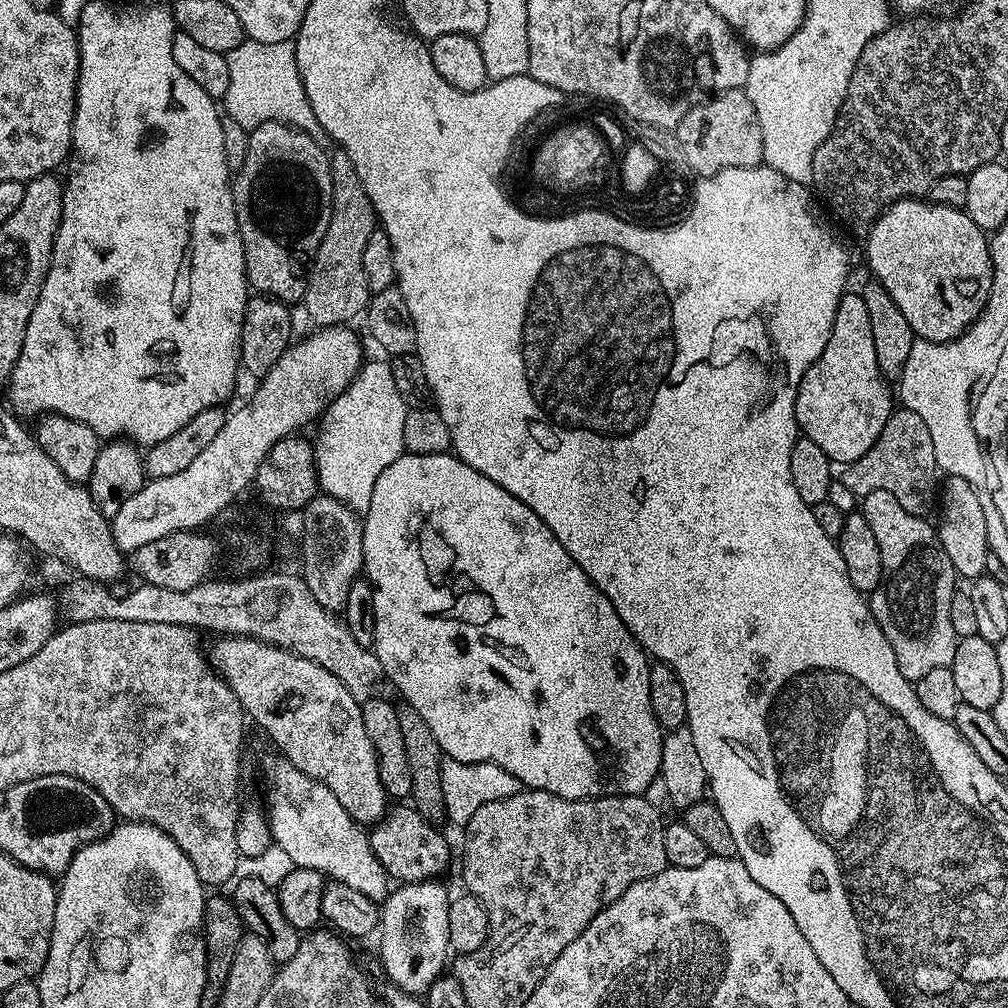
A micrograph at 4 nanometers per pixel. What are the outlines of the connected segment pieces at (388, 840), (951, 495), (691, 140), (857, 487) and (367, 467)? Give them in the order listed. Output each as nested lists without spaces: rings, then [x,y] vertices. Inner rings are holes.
[[[389,807],[383,820],[371,825],[368,842],[378,862],[386,870],[393,881],[400,884],[417,884],[423,880],[436,880],[448,868],[452,860],[452,852],[448,849],[448,840],[439,832],[437,825],[431,820],[422,818],[415,807]]]
[[[948,476],[940,490],[940,522],[936,524],[938,538],[946,550],[957,575],[973,580],[985,573],[986,554],[988,553],[987,511],[976,494],[975,485],[960,476]]]
[[[733,90],[721,92],[711,97],[705,104],[697,108],[689,107],[684,117],[674,129],[676,140],[680,143],[683,163],[689,164],[696,171],[697,176],[713,176],[727,168],[758,168],[764,159],[762,146],[762,126],[758,126],[758,114],[750,102],[747,91]]]
[[[897,407],[886,426],[882,426],[882,434],[878,434],[874,446],[870,446],[862,458],[843,465],[841,472],[844,473],[839,473],[838,479],[858,498],[874,494],[874,490],[886,490],[886,494],[898,498],[907,512],[922,517],[937,507],[942,476],[936,464],[933,439],[926,422],[909,408]]]
[[[387,359],[361,363],[350,386],[324,409],[319,421],[320,444],[318,440],[315,445],[319,491],[358,514],[367,512],[378,474],[382,474],[390,462],[405,455],[403,423],[409,409],[402,394],[398,394]]]

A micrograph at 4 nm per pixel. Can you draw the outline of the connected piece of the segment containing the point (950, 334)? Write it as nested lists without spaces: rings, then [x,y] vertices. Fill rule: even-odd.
[[[924,198],[898,200],[876,217],[866,233],[866,239],[868,239],[868,268],[872,271],[871,275],[874,279],[884,287],[886,294],[890,294],[890,298],[894,298],[894,303],[898,305],[898,310],[902,310],[902,314],[906,317],[906,322],[910,322],[913,333],[919,339],[932,340],[935,344],[945,344],[947,340],[956,340],[964,332],[971,329],[975,321],[984,313],[984,307],[992,289],[992,249],[985,229],[975,224],[968,217],[967,212],[959,207],[956,207],[957,209],[951,208],[948,204],[927,204],[928,202]]]

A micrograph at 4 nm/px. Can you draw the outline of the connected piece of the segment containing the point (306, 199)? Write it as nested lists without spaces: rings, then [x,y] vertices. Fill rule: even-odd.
[[[266,122],[248,133],[246,162],[234,174],[232,197],[238,218],[238,230],[244,247],[244,265],[249,285],[257,293],[285,302],[303,301],[308,281],[308,265],[315,256],[322,234],[328,225],[329,201],[320,188],[331,189],[330,156],[314,136],[307,136],[300,128],[282,122]]]

